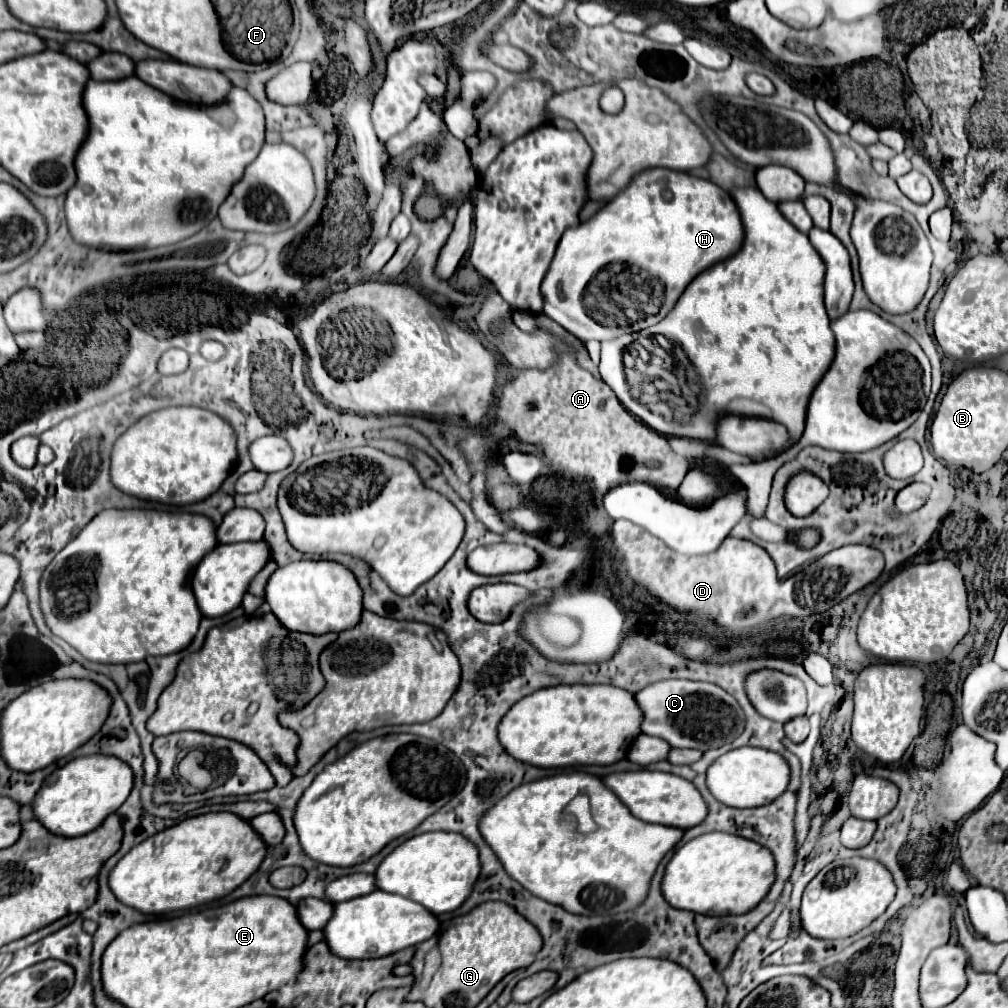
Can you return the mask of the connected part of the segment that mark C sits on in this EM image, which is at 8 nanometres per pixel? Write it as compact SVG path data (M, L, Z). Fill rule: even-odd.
M661 680L635 694L645 718L641 732L663 738L671 748L695 748L707 752L733 742L745 728L745 714L737 700L721 686L693 680Z

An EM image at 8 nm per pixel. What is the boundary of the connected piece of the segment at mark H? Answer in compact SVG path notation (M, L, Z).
M667 168L645 170L593 218L577 228L565 230L551 268L541 284L545 300L543 314L583 342L603 342L625 334L625 328L621 326L603 328L597 324L581 304L587 282L603 266L611 262L627 262L663 282L663 306L653 314L653 324L657 324L667 316L697 274L739 252L743 236L741 214L729 192L709 180L685 172L673 172Z

